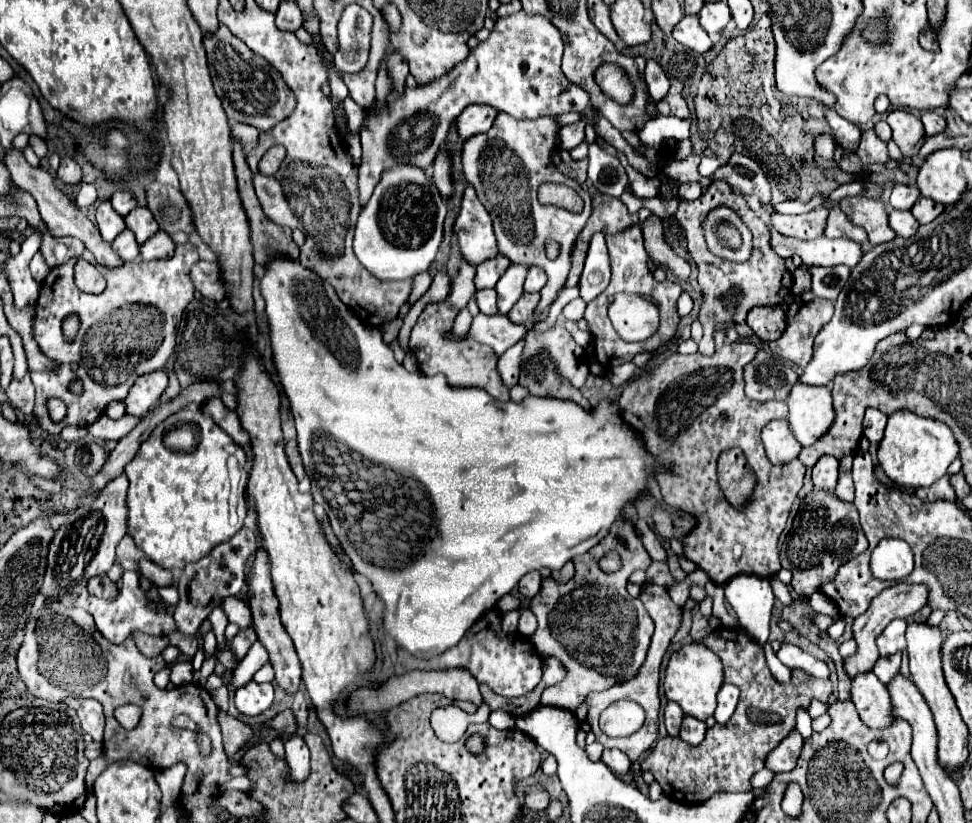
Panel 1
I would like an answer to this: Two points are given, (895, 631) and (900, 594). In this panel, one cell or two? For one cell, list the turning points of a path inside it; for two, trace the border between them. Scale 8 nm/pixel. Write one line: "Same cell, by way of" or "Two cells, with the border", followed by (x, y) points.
Two cells, with the border (880, 656), (876, 644), (877, 637), (885, 630), (885, 627), (889, 625), (891, 621), (894, 621), (895, 619), (908, 620)

